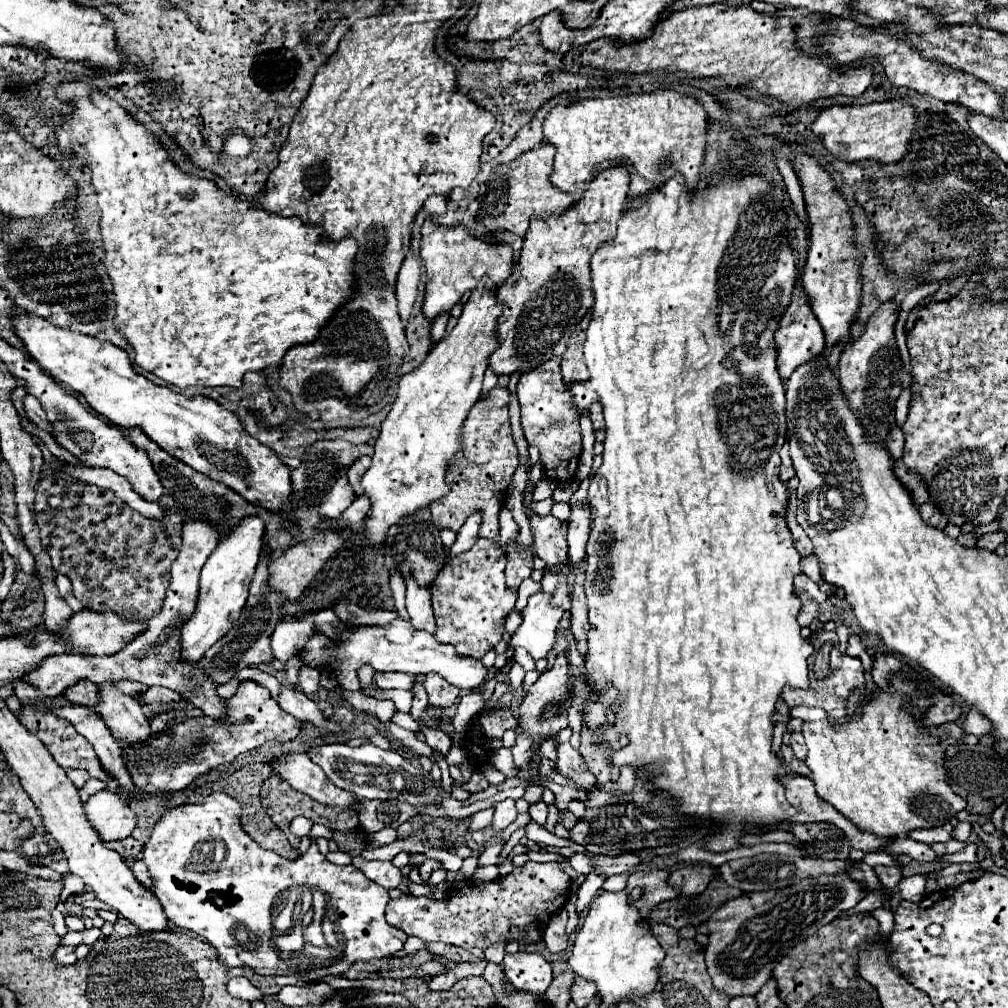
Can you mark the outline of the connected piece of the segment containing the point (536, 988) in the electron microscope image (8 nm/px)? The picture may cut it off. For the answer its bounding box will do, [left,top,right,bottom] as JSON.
[504,953,552,993]

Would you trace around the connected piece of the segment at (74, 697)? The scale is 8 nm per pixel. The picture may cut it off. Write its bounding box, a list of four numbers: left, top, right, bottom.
[62,683,98,707]

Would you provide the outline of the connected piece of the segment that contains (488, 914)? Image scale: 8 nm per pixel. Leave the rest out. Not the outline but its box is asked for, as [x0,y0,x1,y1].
[386,861,570,951]

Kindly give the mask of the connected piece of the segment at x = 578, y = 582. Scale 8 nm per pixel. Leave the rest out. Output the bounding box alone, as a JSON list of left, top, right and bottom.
[572,559,592,659]

